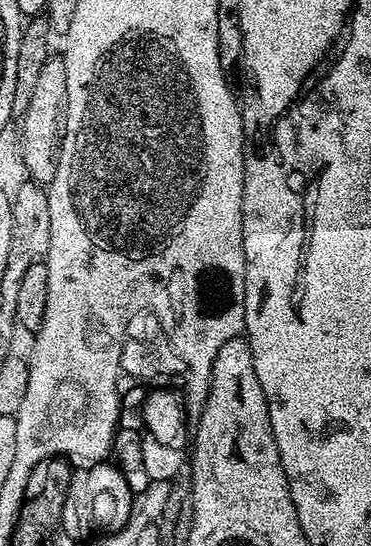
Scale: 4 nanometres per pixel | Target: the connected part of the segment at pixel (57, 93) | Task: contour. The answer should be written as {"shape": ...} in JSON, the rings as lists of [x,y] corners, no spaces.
{"shape":[[[50,55],[39,80],[35,83],[35,95],[27,103],[27,111],[20,122],[21,158],[26,165],[26,174],[34,182],[48,183],[55,179],[57,160],[67,127],[67,67],[60,56]]]}

